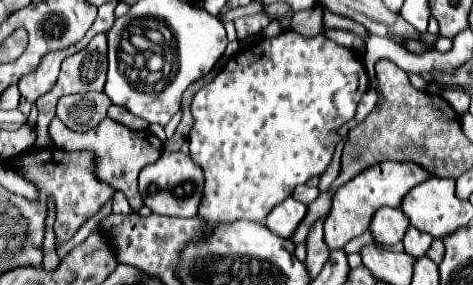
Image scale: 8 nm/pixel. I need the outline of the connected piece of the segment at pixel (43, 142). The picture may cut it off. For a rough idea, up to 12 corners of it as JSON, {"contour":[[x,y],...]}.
{"contour":[[106,34],[68,56],[56,86],[38,98],[38,142],[50,146],[56,100],[104,88]]}

